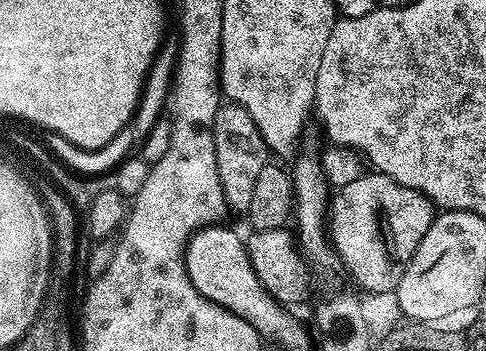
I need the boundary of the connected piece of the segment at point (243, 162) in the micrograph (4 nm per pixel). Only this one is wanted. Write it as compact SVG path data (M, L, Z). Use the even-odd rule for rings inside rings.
M222 103L220 110L215 114L215 162L219 162L219 182L223 182L223 194L226 205L241 214L248 213L251 206L251 197L255 195L255 181L263 166L270 163L271 153L265 144L259 126L243 110L243 106Z

